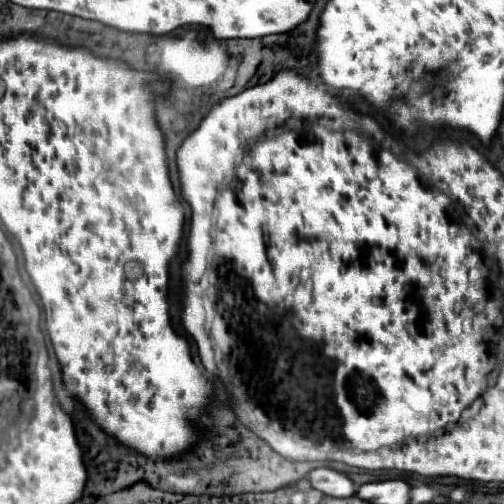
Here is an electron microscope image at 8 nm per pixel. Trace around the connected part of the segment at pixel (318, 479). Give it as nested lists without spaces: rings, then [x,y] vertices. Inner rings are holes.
[[[333,468],[311,470],[309,482],[317,490],[321,490],[323,494],[335,496],[335,498],[347,498],[347,496],[353,496],[357,492],[357,486],[353,484],[353,480],[349,476],[345,476],[343,472],[337,472]]]

